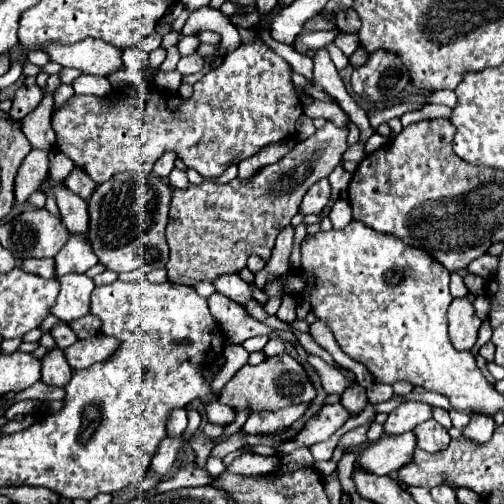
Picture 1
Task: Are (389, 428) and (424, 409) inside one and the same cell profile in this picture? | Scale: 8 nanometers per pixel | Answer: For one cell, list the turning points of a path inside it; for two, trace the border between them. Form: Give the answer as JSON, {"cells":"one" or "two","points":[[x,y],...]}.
{"cells":"one","points":[[408,423]]}

